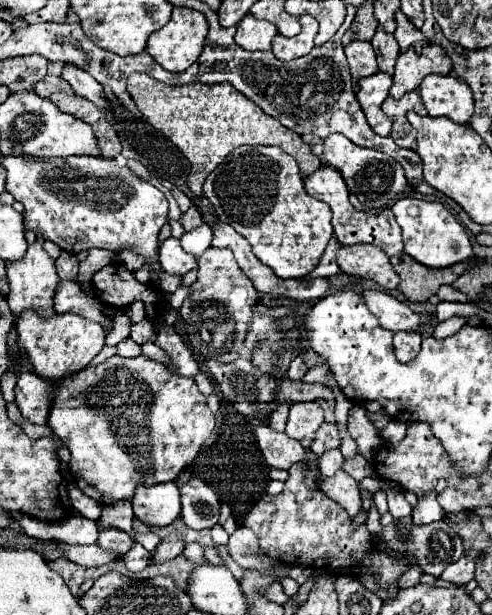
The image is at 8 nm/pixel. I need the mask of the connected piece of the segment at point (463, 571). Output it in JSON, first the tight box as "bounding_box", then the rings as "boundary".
{"bounding_box":[441,556,475,586],"boundary":[[[461,556],[457,562],[449,564],[449,566],[443,570],[441,578],[447,580],[447,582],[465,586],[469,580],[473,580],[473,574],[475,574],[475,562],[473,562],[469,556]]]}

